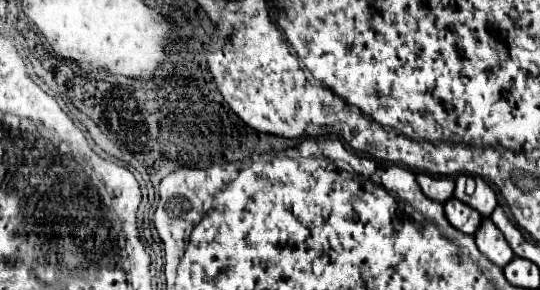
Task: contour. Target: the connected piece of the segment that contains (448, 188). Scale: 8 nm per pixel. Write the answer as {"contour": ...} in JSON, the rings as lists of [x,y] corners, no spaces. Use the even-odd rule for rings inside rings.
{"contour":[[[420,173],[418,185],[428,199],[438,201],[438,203],[446,203],[448,199],[452,199],[452,193],[454,193],[454,179],[448,179],[448,177],[436,179],[436,177],[428,177]]]}

